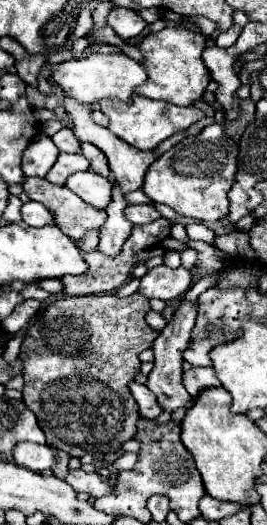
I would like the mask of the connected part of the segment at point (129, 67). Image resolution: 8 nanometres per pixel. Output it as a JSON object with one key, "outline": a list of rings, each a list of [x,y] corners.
{"outline":[[[92,54],[88,58],[56,64],[52,78],[62,86],[66,96],[74,98],[80,104],[94,104],[100,102],[102,98],[118,98],[122,102],[128,102],[134,90],[146,82],[146,70],[140,66],[140,62],[132,60],[126,54],[116,54],[116,56]]]}

